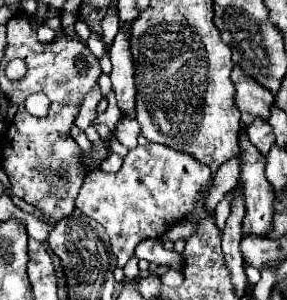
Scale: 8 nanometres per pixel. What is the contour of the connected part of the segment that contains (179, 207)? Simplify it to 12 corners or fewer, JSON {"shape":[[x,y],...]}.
{"shape":[[163,144],[91,170],[77,208],[109,234],[119,268],[181,222],[211,170]]}

